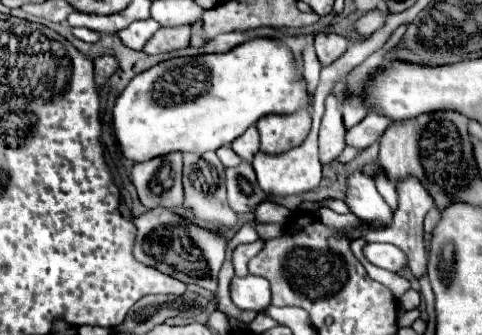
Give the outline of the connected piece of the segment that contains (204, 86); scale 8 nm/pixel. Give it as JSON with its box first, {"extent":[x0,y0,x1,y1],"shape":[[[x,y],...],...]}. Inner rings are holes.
{"extent":[112,38,306,162],"shape":[[[254,38],[226,54],[172,58],[138,74],[118,96],[112,124],[122,156],[140,162],[168,152],[204,154],[230,146],[262,116],[290,114],[306,104],[306,82],[296,76],[286,44]]]}

